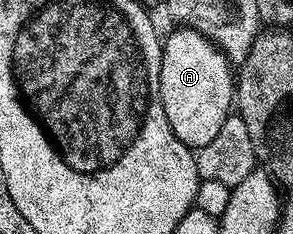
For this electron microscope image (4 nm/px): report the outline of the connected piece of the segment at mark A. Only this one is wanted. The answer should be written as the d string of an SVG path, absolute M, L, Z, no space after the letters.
M185 27L175 30L170 38L162 41L160 99L176 139L197 151L212 143L220 127L224 127L224 119L232 116L232 106L236 101L236 77L226 54L207 37Z

